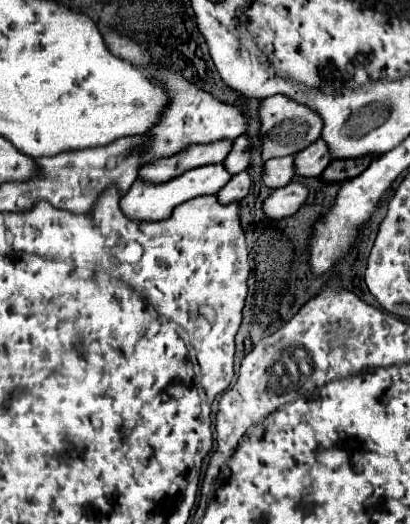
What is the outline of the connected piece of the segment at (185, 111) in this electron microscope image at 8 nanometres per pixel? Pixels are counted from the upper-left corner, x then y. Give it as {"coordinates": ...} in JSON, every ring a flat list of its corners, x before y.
{"coordinates":[[159,69,157,73,165,81,163,87,169,91,169,105,163,111,159,123,149,131,153,135,149,157,147,157,149,161,159,159,159,157,169,157,169,155,185,149,187,145,193,145,193,143,237,139,239,135,243,135,247,131,249,121,239,107,217,101,213,95,197,89,193,83,189,83,187,79,183,79,181,75,173,73,169,69]]}

